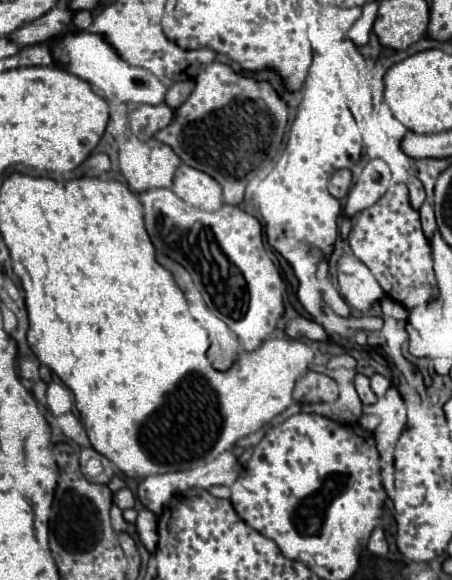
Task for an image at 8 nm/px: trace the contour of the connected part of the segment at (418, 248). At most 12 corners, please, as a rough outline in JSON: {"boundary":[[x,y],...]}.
{"boundary":[[392,184],[348,242],[406,310],[434,298],[432,246]]}

